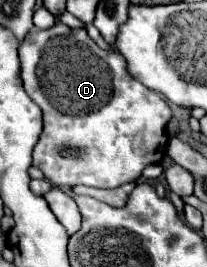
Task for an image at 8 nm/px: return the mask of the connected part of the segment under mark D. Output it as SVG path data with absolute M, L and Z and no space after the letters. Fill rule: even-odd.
M56 21L50 29L32 29L26 39L22 41L20 49L18 49L18 57L20 57L20 77L22 77L22 83L24 83L24 91L28 93L28 97L38 103L38 107L42 109L42 115L44 115L44 131L34 147L34 153L32 153L32 165L38 167L46 179L52 183L52 185L58 185L58 187L74 187L74 185L88 185L88 187L100 187L100 189L114 189L114 187L120 187L124 183L130 183L130 181L136 181L142 173L142 169L146 165L152 165L152 163L160 163L166 155L166 145L168 145L168 135L166 135L166 123L170 121L172 117L172 111L168 107L168 103L152 89L144 87L142 83L138 83L136 79L132 79L132 75L128 73L128 63L126 59L116 53L116 51L102 51L86 33L86 29L70 29L66 27L64 23Z

